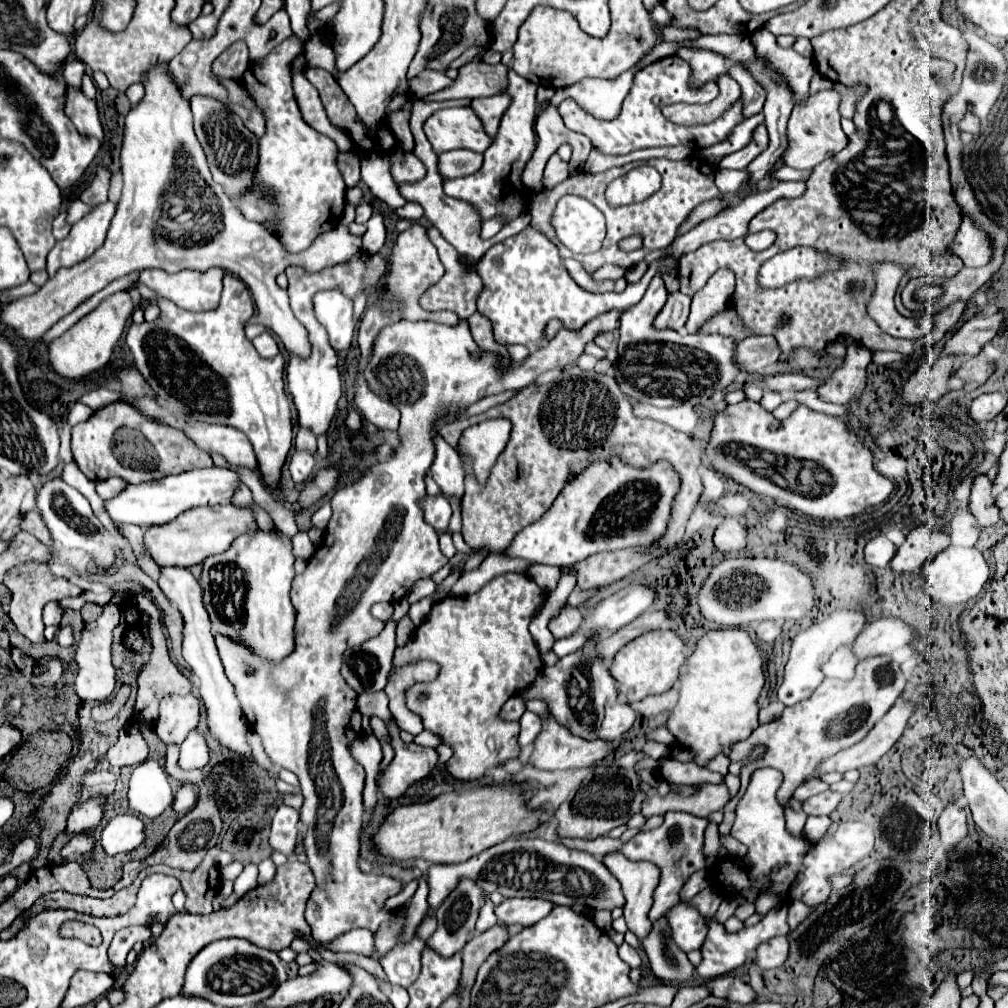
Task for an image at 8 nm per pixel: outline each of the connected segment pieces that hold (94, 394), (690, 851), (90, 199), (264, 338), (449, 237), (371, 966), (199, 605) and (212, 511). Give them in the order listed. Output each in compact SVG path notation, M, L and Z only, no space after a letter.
M95 388L95 390L91 390L79 398L79 402L87 404L91 410L97 410L109 402L115 402L115 400L123 400L123 398L109 388Z
M667 812L663 826L649 830L649 832L639 832L629 842L623 844L621 852L629 860L649 860L661 868L661 884L657 886L655 904L649 912L651 920L655 920L663 912L667 912L669 902L679 902L679 890L683 888L687 878L693 872L697 872L699 868L705 868L705 856L703 856L701 848L703 848L703 832L705 832L707 824L709 824L707 818L699 818L699 816L693 816L687 812Z
M99 166L93 182L83 190L79 199L85 202L85 204L91 204L91 206L97 206L97 204L107 202L109 182L111 182L111 172L105 166Z
M263 332L261 336L257 336L257 340L253 340L253 346L263 358L273 358L273 356L277 356L281 352L275 338L269 332Z
M465 98L445 100L445 102L417 102L417 104L413 106L413 112L411 112L411 132L413 132L415 141L413 152L418 158L421 158L425 168L427 168L427 174L425 174L425 178L419 180L419 182L397 184L397 188L399 188L399 192L403 194L405 200L419 202L419 204L423 206L427 220L429 220L435 228L439 228L439 232L443 234L443 238L445 238L463 258L469 258L469 260L473 260L473 262L479 262L481 256L483 256L491 246L495 246L497 242L503 242L505 238L509 238L509 236L521 232L521 230L531 222L531 214L529 214L529 212L521 214L521 218L511 220L497 236L493 236L493 238L489 238L489 240L483 240L483 238L481 238L481 216L479 216L479 212L475 212L473 204L469 204L469 202L465 202L465 200L451 198L451 196L447 196L447 194L443 192L443 178L441 178L439 172L437 172L437 154L433 152L433 148L431 148L431 144L429 144L429 140L427 140L427 136L425 136L425 132L423 132L423 124L425 124L425 120L427 120L433 112L437 112L439 108L445 108L445 106L470 106L470 104L471 100Z
M318 947L314 949L320 956L324 959L325 962L332 962L332 963L341 963L345 962L348 964L353 964L360 966L371 972L375 977L380 978L383 982L388 983L387 976L380 965L379 961L369 958L363 955L354 954L354 953L344 953L344 952L330 952L328 950L322 950Z
M161 568L161 580L159 588L163 594L169 598L169 602L181 612L183 616L183 658L189 664L191 672L199 678L199 690L201 690L201 700L205 706L207 714L207 728L209 734L227 750L239 754L243 760L253 762L251 746L247 744L247 718L243 714L243 708L235 696L233 684L227 680L221 660L215 648L213 632L211 632L211 620L203 604L203 592L199 582L193 578L193 574L185 568Z
M221 504L211 508L191 508L181 512L175 520L167 524L151 526L143 536L143 544L147 546L149 556L159 566L193 566L193 564L201 564L205 556L225 552L225 548L229 548L229 544L241 532L253 532L253 528L257 528L255 518L251 510L245 508L235 508L231 504Z

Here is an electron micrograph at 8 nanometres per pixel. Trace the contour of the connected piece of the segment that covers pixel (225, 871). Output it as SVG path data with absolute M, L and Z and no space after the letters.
M231 862L231 864L227 864L227 866L221 868L221 876L225 880L235 880L241 874L241 870L243 870L243 864L241 862Z

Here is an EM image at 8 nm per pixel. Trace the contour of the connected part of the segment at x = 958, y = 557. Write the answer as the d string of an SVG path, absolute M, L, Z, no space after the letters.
M949 546L947 550L939 552L933 560L929 560L923 568L923 576L927 578L927 594L931 600L939 604L961 604L975 598L985 582L989 580L989 566L983 554L977 548L957 548Z

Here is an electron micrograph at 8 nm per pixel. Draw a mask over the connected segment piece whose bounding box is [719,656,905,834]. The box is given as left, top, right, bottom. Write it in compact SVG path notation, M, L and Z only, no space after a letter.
M875 656L861 660L855 668L853 680L847 680L841 684L841 688L833 688L833 680L827 678L807 700L797 702L795 706L789 706L783 710L783 714L769 722L761 724L749 738L739 740L731 744L729 758L731 760L745 760L747 754L751 752L753 746L765 744L767 754L763 760L753 762L743 768L741 772L741 792L725 806L723 810L723 822L719 826L721 834L729 834L733 820L735 820L735 806L743 792L747 790L747 784L751 780L751 774L761 768L761 766L773 766L779 772L783 772L783 782L777 790L777 798L781 804L787 804L789 798L793 796L795 788L805 782L807 776L811 776L821 760L827 756L837 754L843 748L849 748L857 744L859 740L865 738L865 734L875 726L875 722L895 704L899 698L903 686L905 686L905 676L899 666L887 666L889 658L887 656Z

